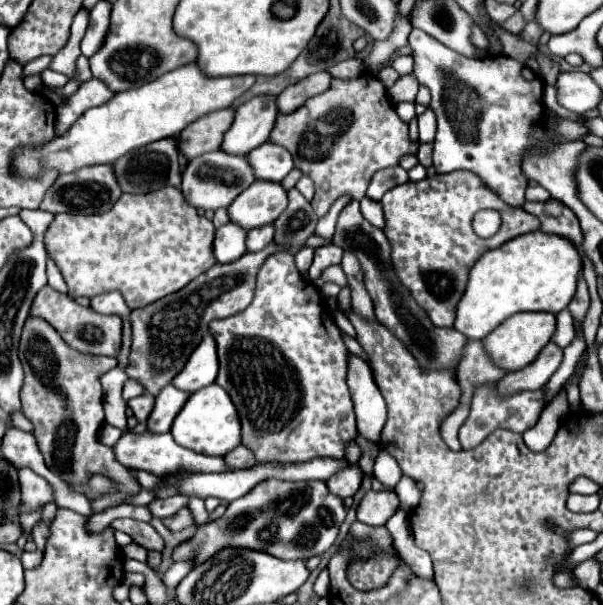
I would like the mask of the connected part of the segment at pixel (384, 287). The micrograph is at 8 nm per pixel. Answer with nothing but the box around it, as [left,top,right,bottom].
[332,201,466,371]

